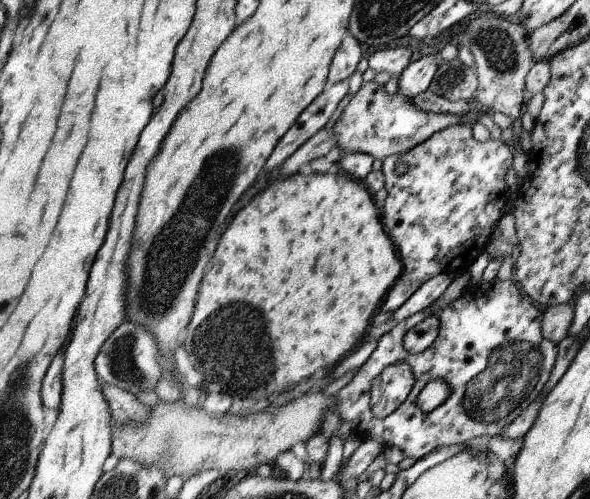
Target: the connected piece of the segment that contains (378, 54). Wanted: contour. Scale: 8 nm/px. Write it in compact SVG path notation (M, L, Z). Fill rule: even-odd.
M392 46L391 48L378 49L368 59L368 67L379 72L389 72L391 76L398 77L410 64L414 48Z

